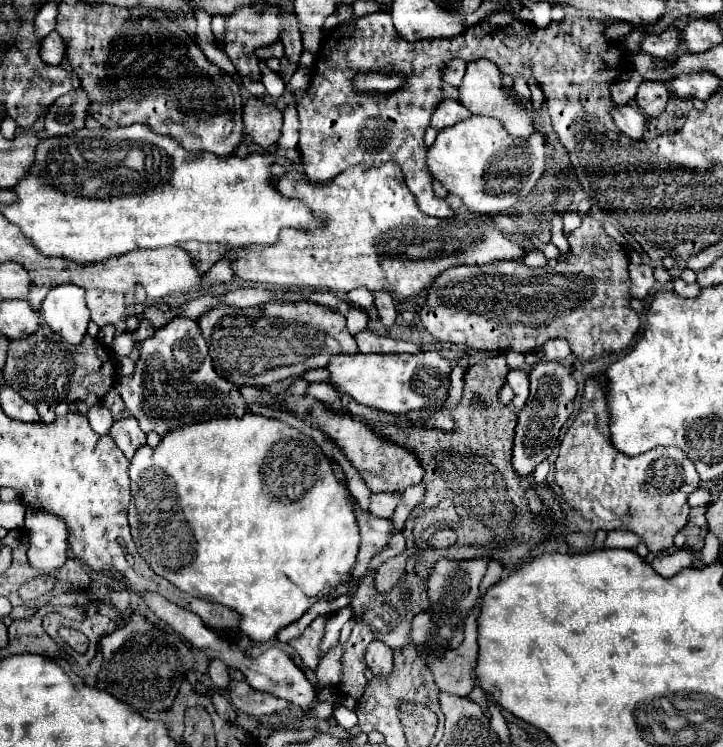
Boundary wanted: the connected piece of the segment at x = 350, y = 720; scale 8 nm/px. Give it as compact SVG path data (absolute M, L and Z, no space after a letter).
M343 705L338 706L334 710L334 718L345 729L351 729L358 723L358 717L356 715L356 709L347 709Z

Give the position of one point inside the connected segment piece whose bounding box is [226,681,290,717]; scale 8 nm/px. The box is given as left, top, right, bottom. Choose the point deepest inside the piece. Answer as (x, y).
(244, 698)

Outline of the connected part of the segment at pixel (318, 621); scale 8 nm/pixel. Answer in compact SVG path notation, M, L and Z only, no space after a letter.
M316 617L312 625L306 627L306 631L300 635L302 641L302 663L308 669L314 669L320 661L320 641L324 635L324 623L326 617Z

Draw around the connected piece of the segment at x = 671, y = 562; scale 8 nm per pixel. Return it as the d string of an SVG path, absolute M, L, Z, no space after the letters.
M682 549L682 551L676 551L672 555L666 555L666 557L658 557L654 559L652 567L662 575L662 577L674 577L674 573L678 573L684 567L690 567L694 561L692 553L688 549Z

